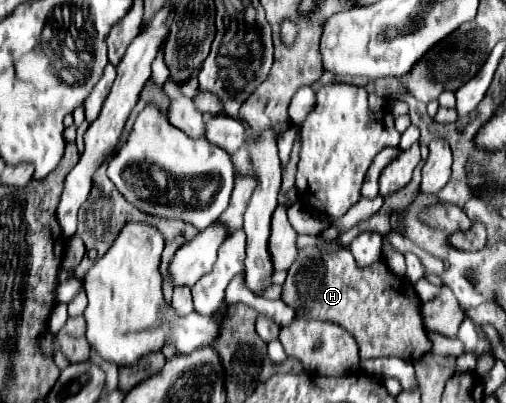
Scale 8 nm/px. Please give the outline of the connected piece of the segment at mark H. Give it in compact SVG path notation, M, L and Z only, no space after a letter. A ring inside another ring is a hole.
M306 247L298 251L296 261L288 269L282 301L294 307L300 317L330 321L344 327L356 339L360 359L394 355L416 361L430 351L430 341L424 333L420 299L414 297L414 293L414 285L394 275L384 261L360 269L346 249L328 255L320 249Z

